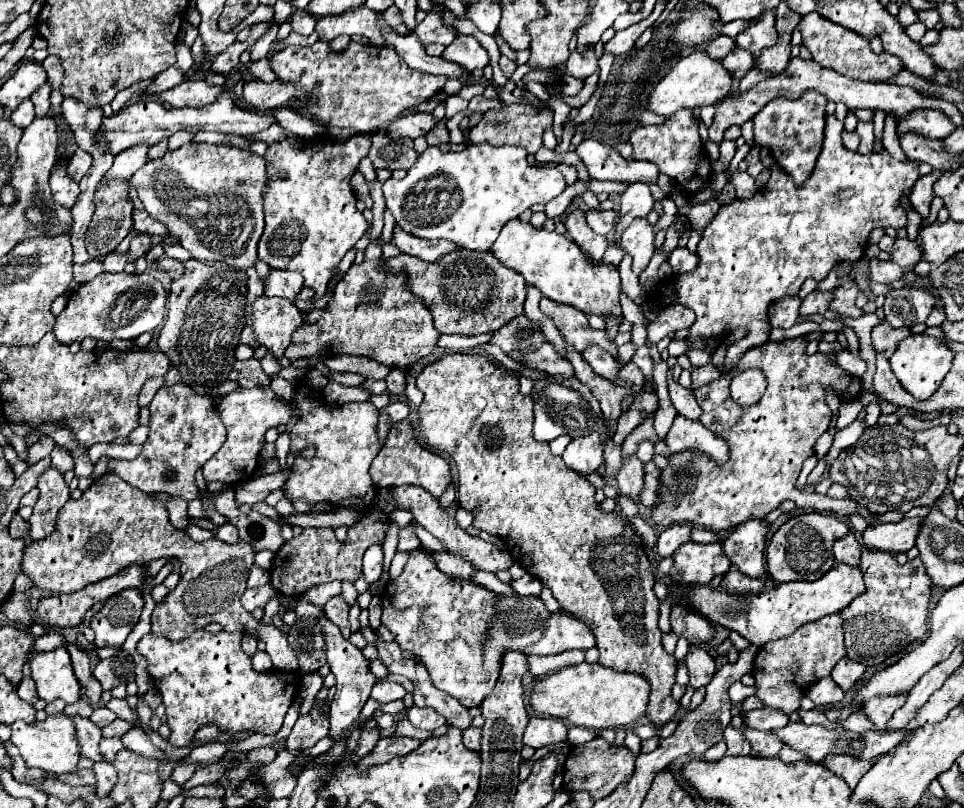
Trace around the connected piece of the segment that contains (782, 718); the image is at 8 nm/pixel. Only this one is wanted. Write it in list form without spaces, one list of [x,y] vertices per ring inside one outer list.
[[[771,707],[747,711],[747,713],[743,713],[743,719],[749,727],[753,727],[757,731],[773,731],[773,729],[785,727],[785,723],[789,721],[789,717],[785,713],[781,713],[779,709],[771,709]]]

